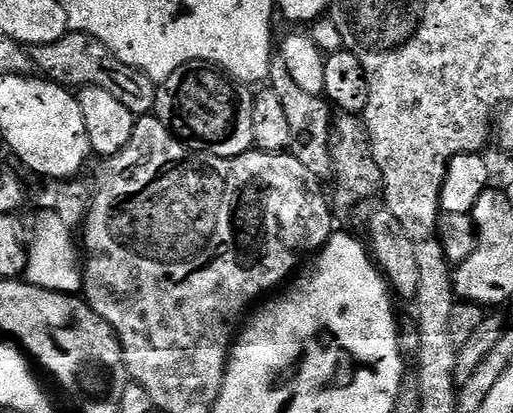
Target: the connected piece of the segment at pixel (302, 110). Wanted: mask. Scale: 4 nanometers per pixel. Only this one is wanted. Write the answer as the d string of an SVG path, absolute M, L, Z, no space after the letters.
M272 56L269 88L275 92L285 111L285 120L289 122L289 131L293 135L289 152L302 163L308 171L320 179L330 178L331 142L333 140L333 109L323 97L308 95L289 75L285 67L285 59Z

